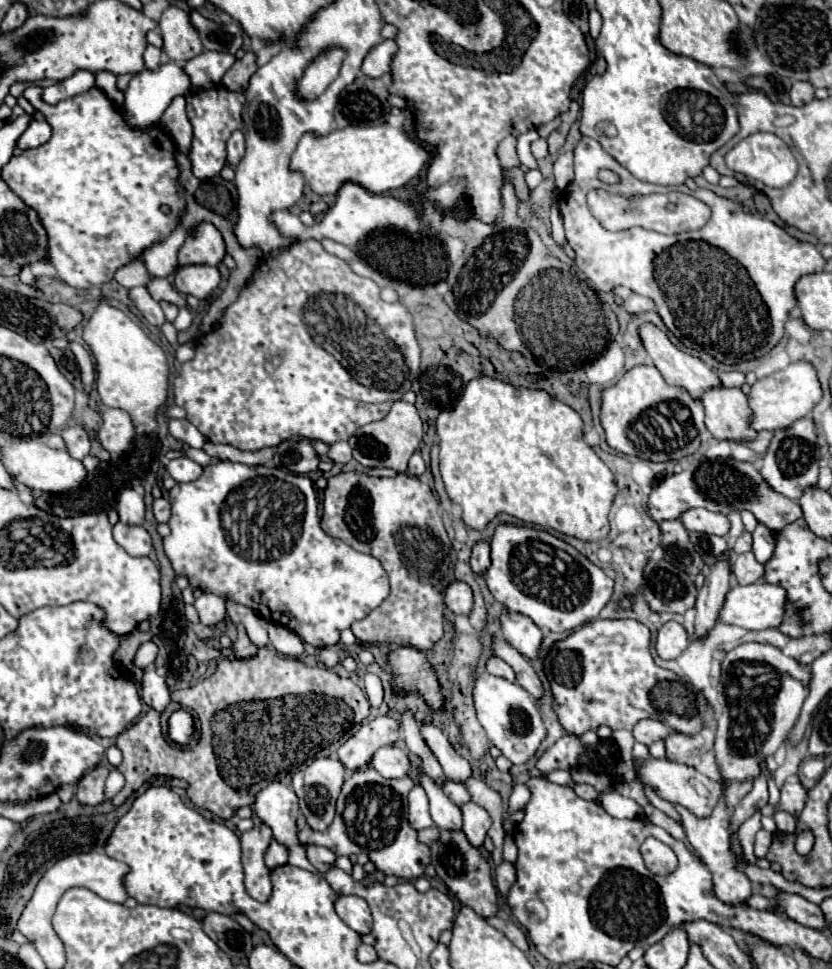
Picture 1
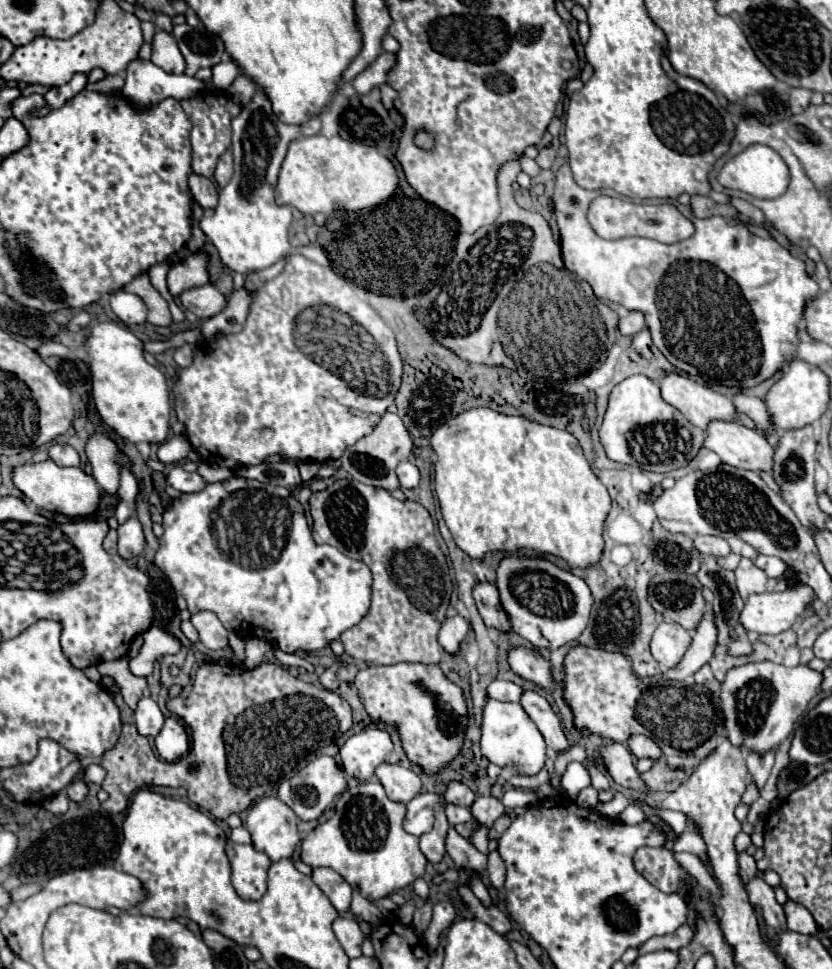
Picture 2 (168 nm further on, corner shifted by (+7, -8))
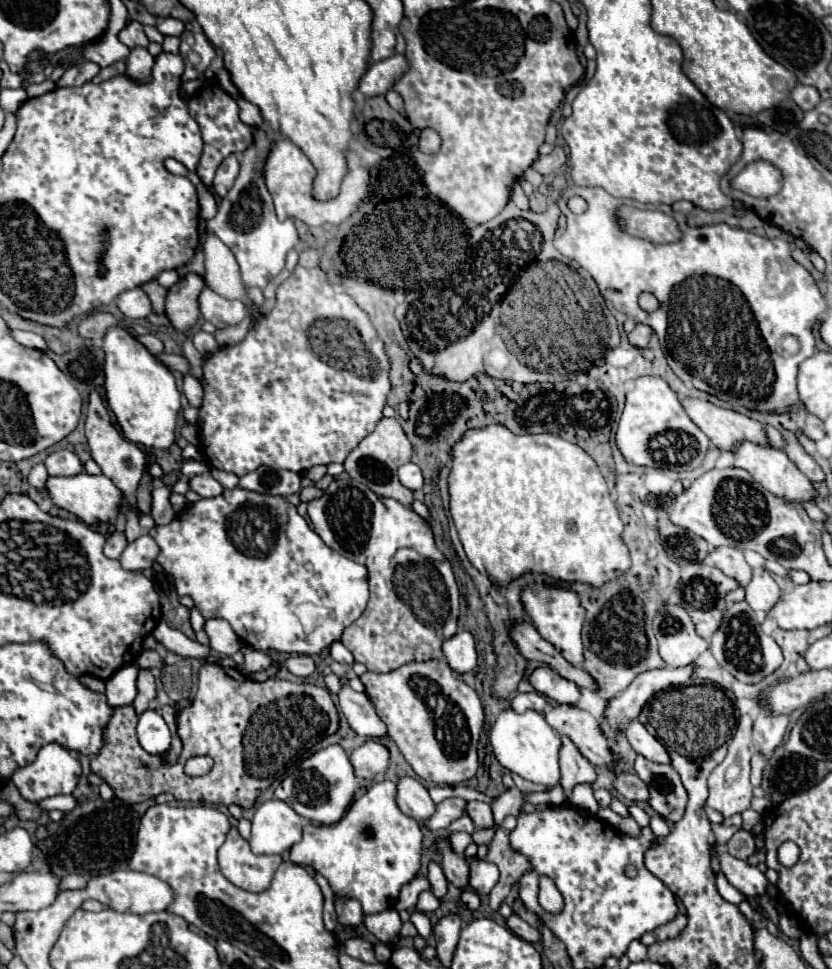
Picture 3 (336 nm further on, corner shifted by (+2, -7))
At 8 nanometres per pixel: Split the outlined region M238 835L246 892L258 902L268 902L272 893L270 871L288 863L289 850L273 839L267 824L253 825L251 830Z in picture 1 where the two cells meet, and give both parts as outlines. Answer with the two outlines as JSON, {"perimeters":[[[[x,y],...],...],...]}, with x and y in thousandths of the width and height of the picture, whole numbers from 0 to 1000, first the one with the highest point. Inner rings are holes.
{"perimeters":[[[[314,849],[286,862],[296,921],[310,931],[322,931],[327,922],[326,898],[320,895],[317,883],[328,866],[327,856],[321,850]]],[[[327,866],[317,883],[320,895],[328,898],[328,896],[340,894],[346,891],[346,885],[346,875],[341,871],[337,871],[335,867]]]]}

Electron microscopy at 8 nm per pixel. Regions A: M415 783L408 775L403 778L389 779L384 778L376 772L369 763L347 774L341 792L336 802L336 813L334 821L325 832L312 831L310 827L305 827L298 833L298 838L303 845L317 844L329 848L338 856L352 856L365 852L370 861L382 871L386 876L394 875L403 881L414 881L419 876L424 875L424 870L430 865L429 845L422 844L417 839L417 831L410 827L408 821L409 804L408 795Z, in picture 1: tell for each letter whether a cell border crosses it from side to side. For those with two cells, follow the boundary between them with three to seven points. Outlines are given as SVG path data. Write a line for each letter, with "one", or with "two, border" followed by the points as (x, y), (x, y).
A: one

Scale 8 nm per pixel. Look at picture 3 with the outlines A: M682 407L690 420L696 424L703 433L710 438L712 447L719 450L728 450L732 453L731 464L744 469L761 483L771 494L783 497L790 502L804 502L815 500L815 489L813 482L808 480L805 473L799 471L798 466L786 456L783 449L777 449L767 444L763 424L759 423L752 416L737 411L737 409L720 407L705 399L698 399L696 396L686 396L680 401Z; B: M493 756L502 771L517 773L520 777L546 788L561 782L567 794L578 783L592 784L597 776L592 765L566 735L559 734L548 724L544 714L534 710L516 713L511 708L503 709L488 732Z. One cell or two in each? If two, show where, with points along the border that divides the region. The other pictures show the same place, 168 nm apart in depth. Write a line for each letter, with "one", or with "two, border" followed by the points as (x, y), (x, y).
A: two, border (766, 444), (744, 439), (730, 451)
B: two, border (560, 736), (558, 768), (561, 781)

